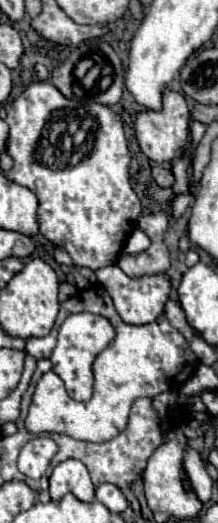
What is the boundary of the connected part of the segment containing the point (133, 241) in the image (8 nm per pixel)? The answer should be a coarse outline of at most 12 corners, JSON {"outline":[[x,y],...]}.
{"outline":[[134,229],[124,245],[124,253],[136,255],[148,249],[150,239]]}

